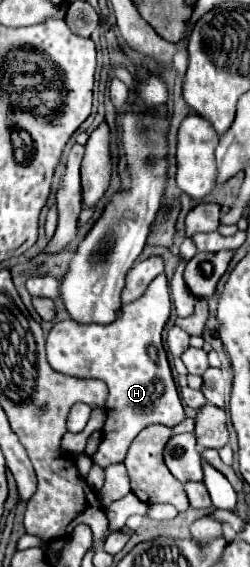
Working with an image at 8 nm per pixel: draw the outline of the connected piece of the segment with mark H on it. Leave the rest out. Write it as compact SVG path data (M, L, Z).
M161 274L149 284L141 298L123 306L123 314L117 322L107 326L79 326L71 320L65 320L57 322L47 336L47 362L53 370L73 378L97 378L107 384L107 420L101 430L101 444L91 456L91 460L101 468L123 462L131 442L145 426L165 424L173 428L185 420L185 412L161 342L161 332L169 320L169 312L169 284L165 274Z

